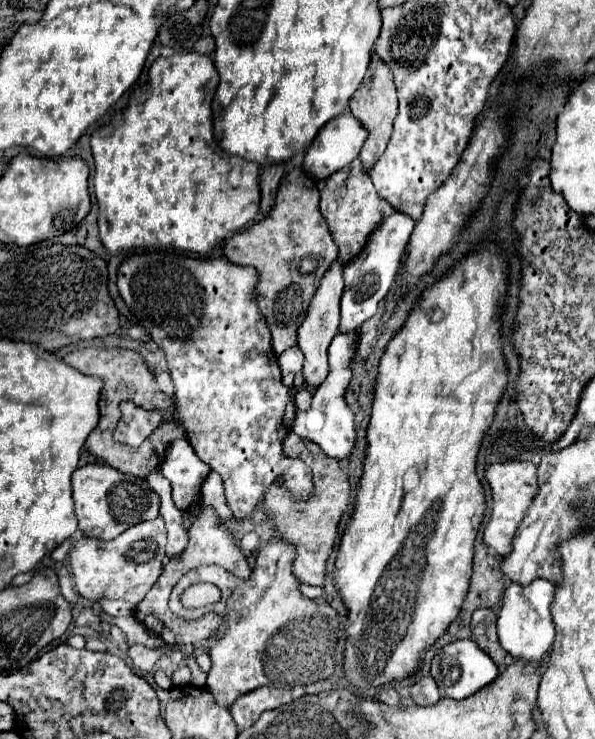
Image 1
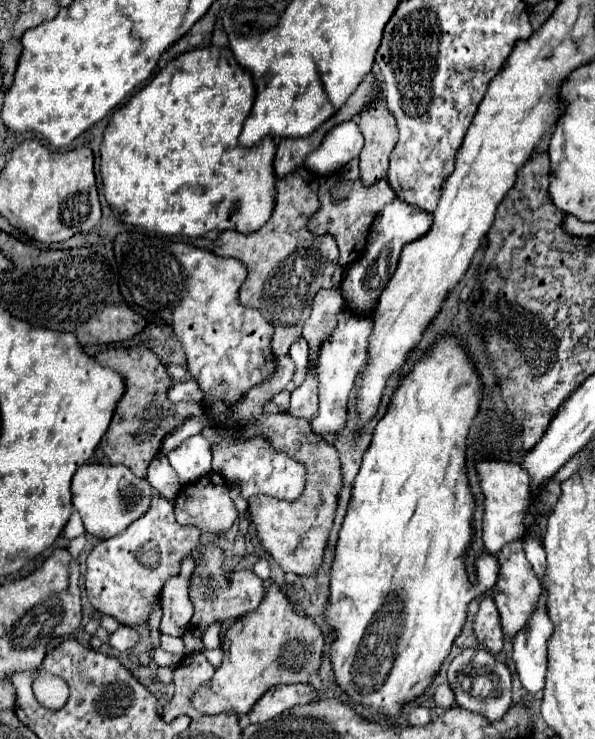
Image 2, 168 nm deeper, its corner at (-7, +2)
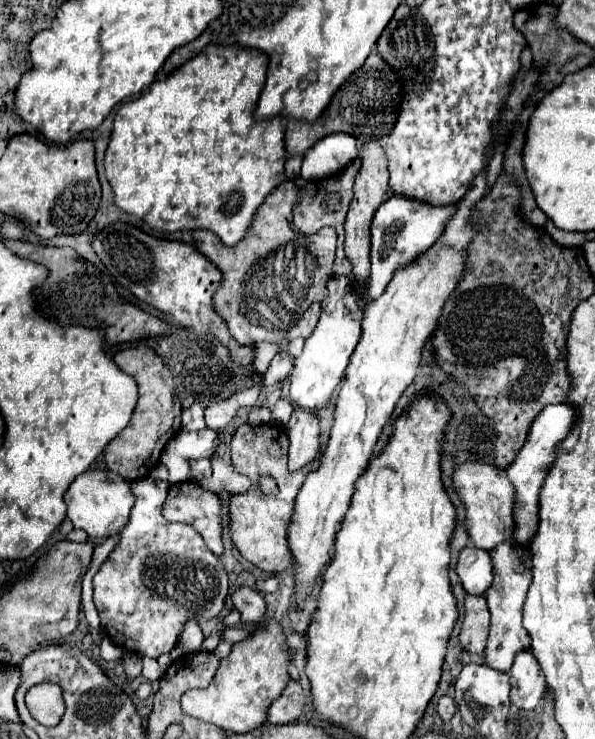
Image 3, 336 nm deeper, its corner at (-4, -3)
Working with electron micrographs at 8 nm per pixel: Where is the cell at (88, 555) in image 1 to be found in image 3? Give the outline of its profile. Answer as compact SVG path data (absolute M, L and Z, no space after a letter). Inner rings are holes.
M145 477L141 481L133 481L131 489L135 495L133 513L129 517L129 523L121 531L119 545L111 551L107 561L93 577L93 599L99 611L101 627L105 629L113 645L125 651L135 651L141 657L157 659L159 655L171 653L177 647L179 633L183 631L183 625L187 621L197 621L203 615L207 615L207 619L213 619L221 613L227 597L227 571L219 557L215 557L205 547L203 539L193 527L183 523L169 523L163 519L161 507L169 491L169 481Z

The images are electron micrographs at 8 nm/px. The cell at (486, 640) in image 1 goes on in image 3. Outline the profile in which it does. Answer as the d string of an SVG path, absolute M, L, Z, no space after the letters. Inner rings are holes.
M465 595L465 617L459 631L459 645L469 653L483 653L489 633L489 609L485 597Z

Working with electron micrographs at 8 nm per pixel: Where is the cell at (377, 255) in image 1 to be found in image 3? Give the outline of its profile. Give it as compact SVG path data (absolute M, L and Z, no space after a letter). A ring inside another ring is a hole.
M393 195L387 199L375 213L373 225L371 225L371 279L365 287L365 297L369 301L377 299L389 281L393 279L395 271L415 261L421 253L431 249L435 241L445 231L445 225L451 221L453 213L457 211L457 205L451 205L451 209L433 209L433 205L421 205L421 201L409 201L409 197L397 197Z

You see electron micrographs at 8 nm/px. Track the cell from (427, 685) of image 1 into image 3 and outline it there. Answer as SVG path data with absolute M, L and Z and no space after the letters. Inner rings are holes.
M441 695L439 701L437 701L437 713L439 713L439 717L441 717L443 721L451 721L451 717L455 715L455 711L457 711L457 707L455 707L453 697Z

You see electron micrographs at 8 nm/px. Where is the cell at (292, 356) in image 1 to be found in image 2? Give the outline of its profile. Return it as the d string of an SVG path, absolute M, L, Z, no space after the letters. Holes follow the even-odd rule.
M304 338L296 340L296 342L290 346L288 356L290 356L292 362L296 364L296 372L294 372L294 380L292 380L292 382L294 382L296 386L300 386L300 384L304 382L307 373L308 344L306 344L306 340L304 340Z

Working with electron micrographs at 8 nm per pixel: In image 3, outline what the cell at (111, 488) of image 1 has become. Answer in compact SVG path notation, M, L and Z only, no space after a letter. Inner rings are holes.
M85 471L81 473L65 493L67 503L67 517L73 521L75 527L87 531L91 539L107 539L119 533L133 509L135 497L131 493L131 485L113 471Z

